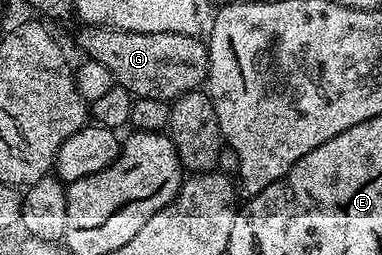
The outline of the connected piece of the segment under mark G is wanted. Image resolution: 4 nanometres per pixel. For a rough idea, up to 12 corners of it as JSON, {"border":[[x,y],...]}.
{"border":[[82,26],[81,55],[131,96],[167,102],[207,83],[198,36]]}

